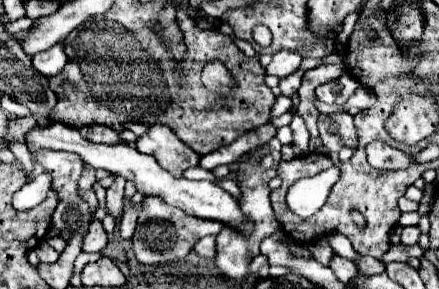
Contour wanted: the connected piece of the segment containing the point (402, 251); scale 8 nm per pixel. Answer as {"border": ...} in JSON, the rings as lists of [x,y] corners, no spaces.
{"border":[[[418,243],[415,244],[415,246],[397,244],[397,246],[393,246],[381,260],[383,260],[385,264],[389,264],[389,262],[407,262],[411,256],[415,256],[415,258],[421,258],[421,256],[423,256],[423,248],[421,248]]]}

